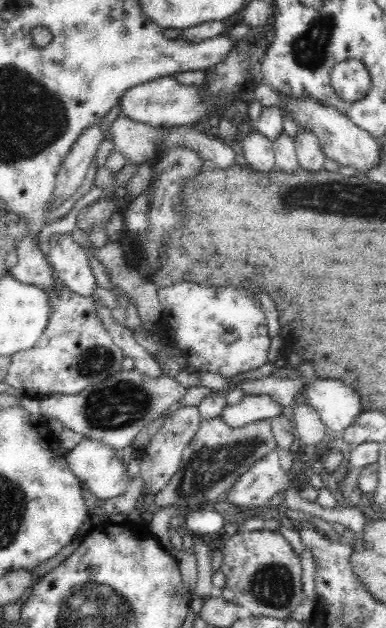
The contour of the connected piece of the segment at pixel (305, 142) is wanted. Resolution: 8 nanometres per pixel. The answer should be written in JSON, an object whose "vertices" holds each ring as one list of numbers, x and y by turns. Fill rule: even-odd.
{"vertices":[[297,126,296,137,293,140,300,167,308,171,325,168,326,155,312,129,302,129,302,126]]}

